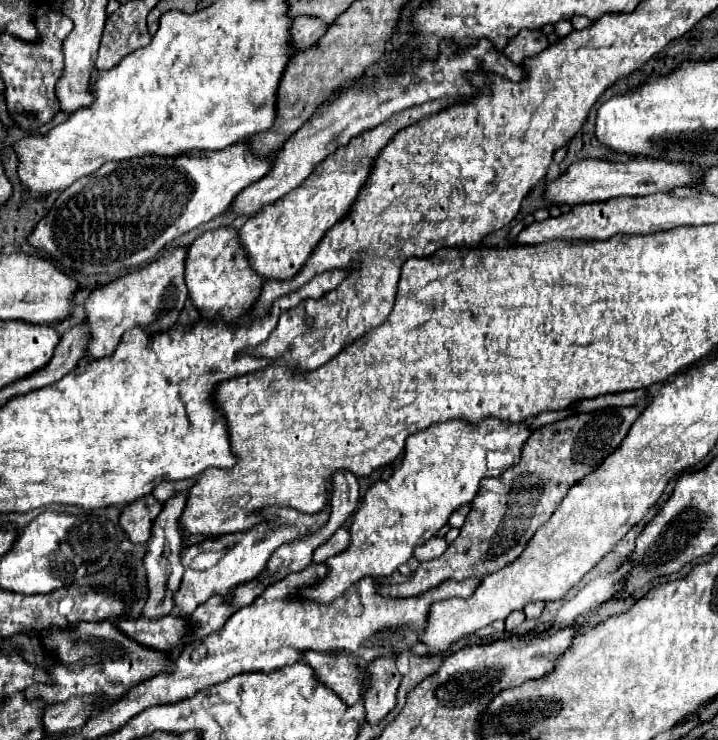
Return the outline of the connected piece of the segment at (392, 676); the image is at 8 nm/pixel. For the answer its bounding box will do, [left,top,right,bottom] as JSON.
[363,658,403,724]

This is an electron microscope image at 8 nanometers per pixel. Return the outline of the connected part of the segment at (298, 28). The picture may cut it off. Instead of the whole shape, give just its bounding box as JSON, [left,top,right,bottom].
[293,16,331,52]

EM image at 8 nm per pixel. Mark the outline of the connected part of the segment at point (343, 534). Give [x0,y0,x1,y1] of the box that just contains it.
[313,526,351,562]

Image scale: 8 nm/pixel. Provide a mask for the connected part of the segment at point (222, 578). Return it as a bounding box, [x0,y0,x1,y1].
[173,506,331,616]

